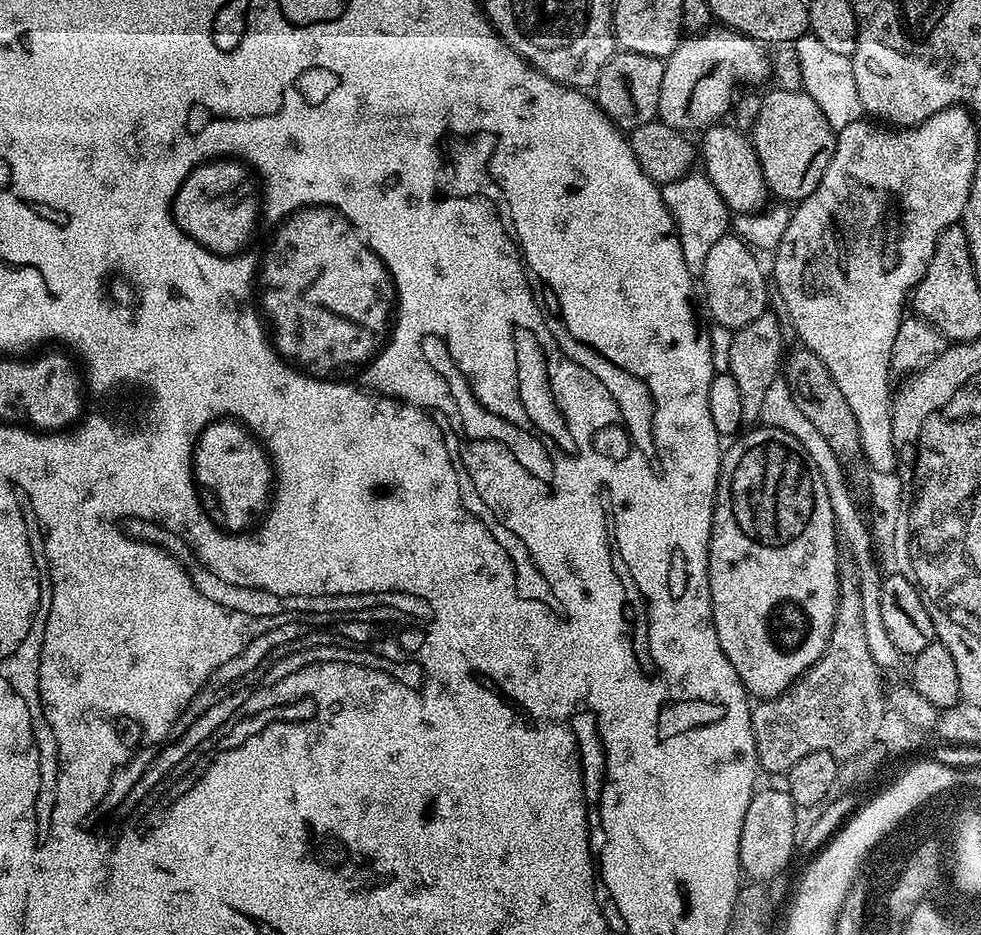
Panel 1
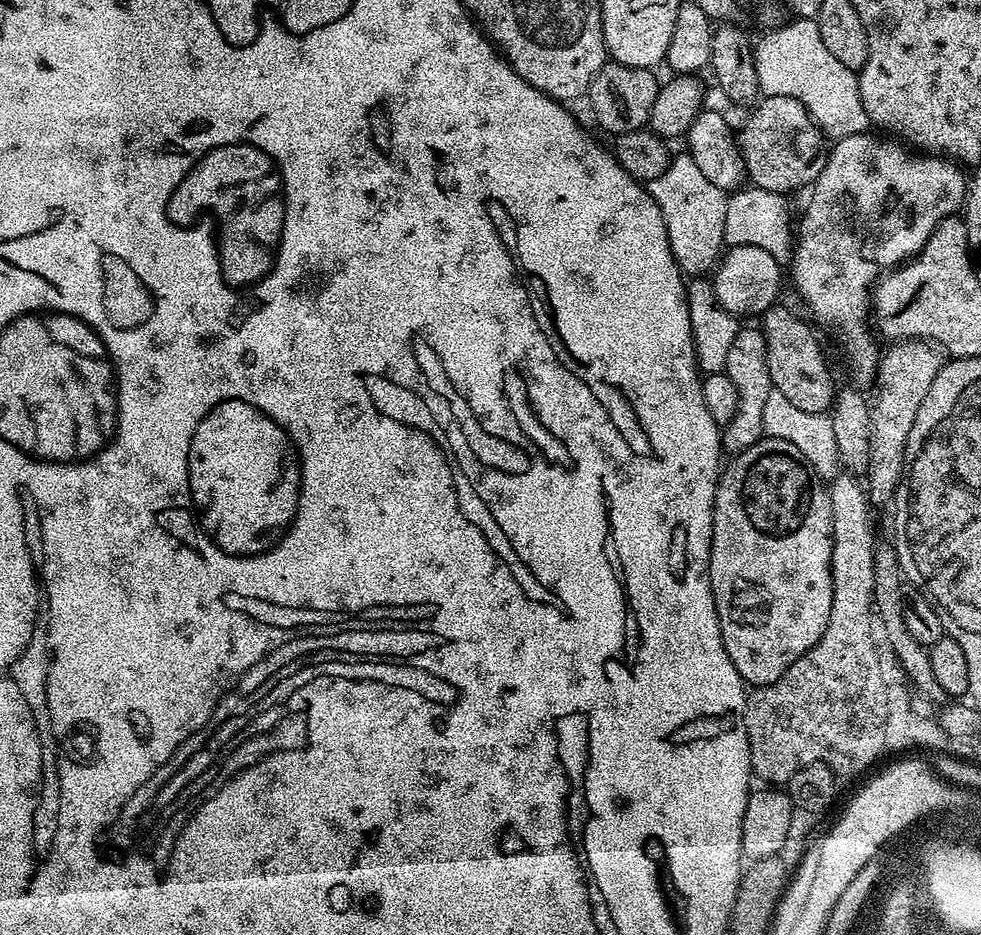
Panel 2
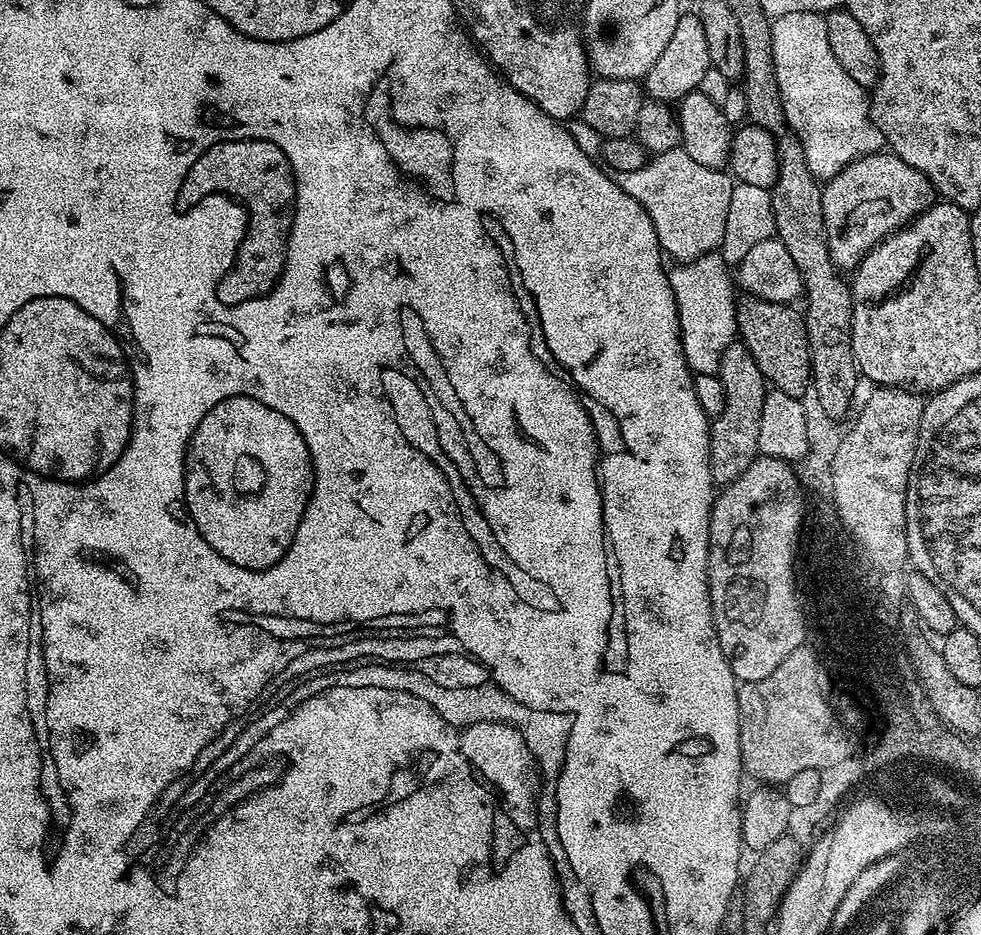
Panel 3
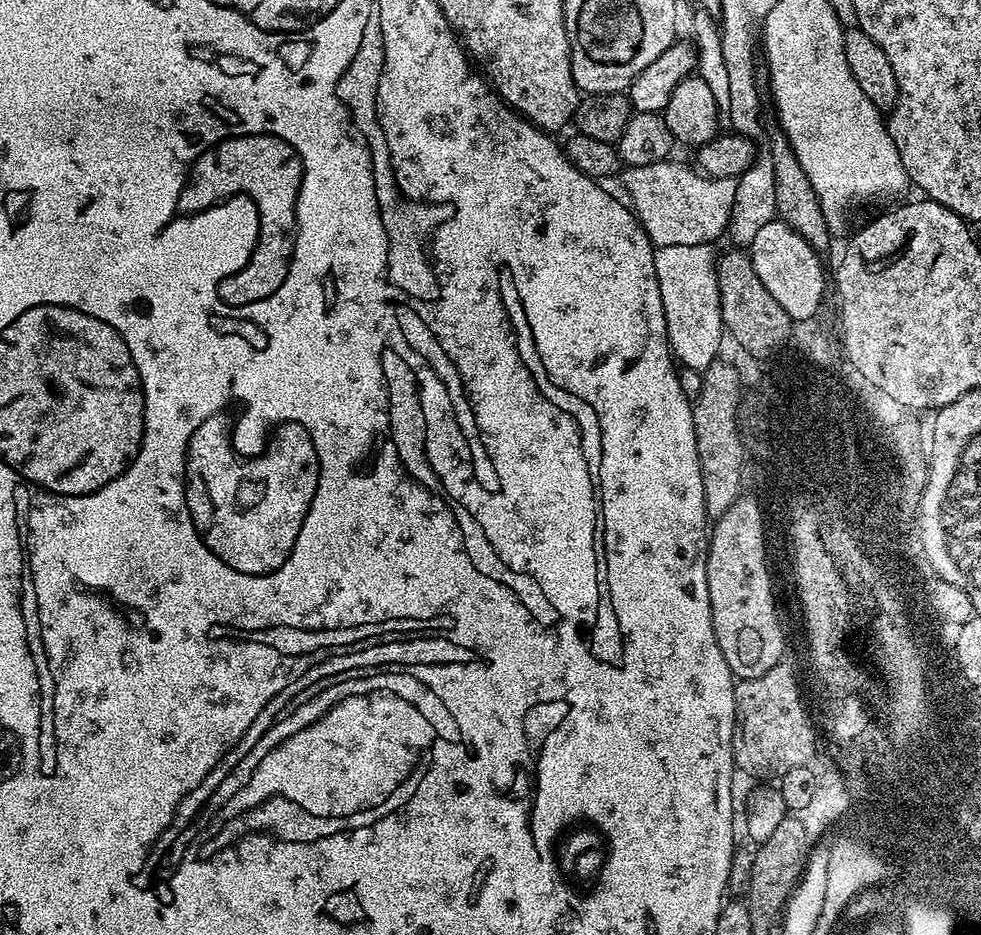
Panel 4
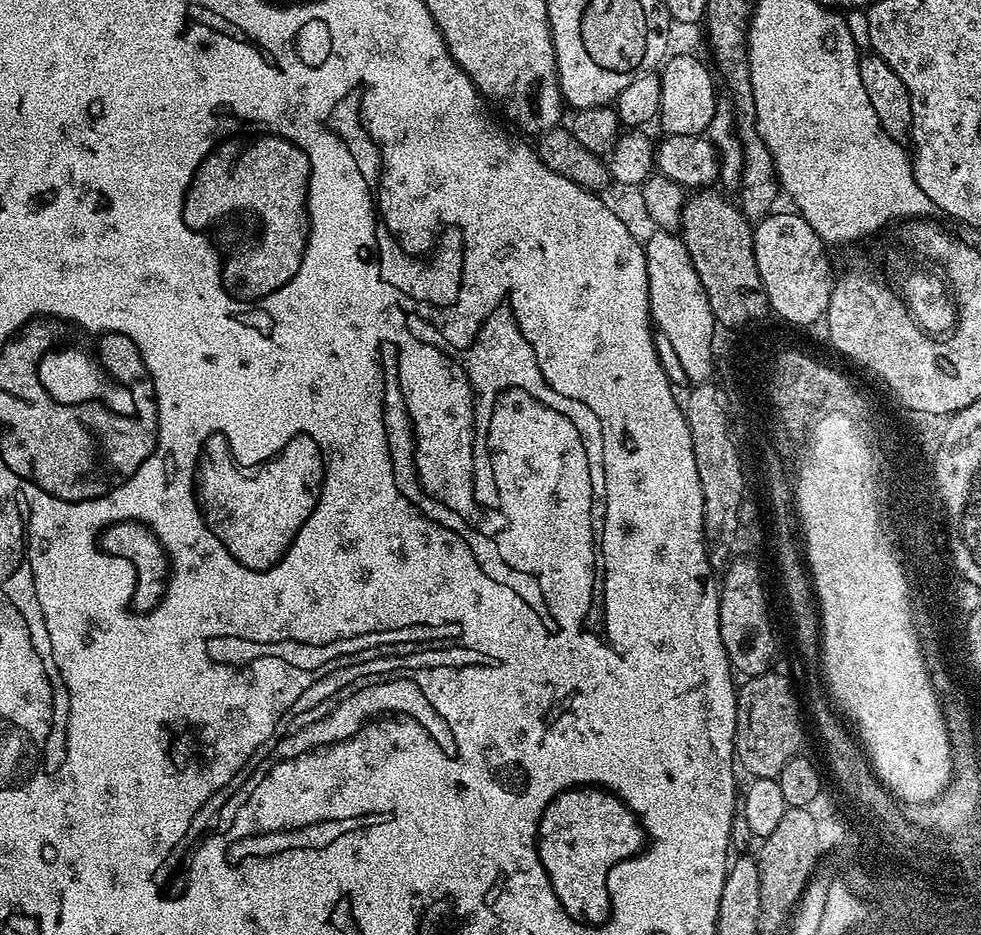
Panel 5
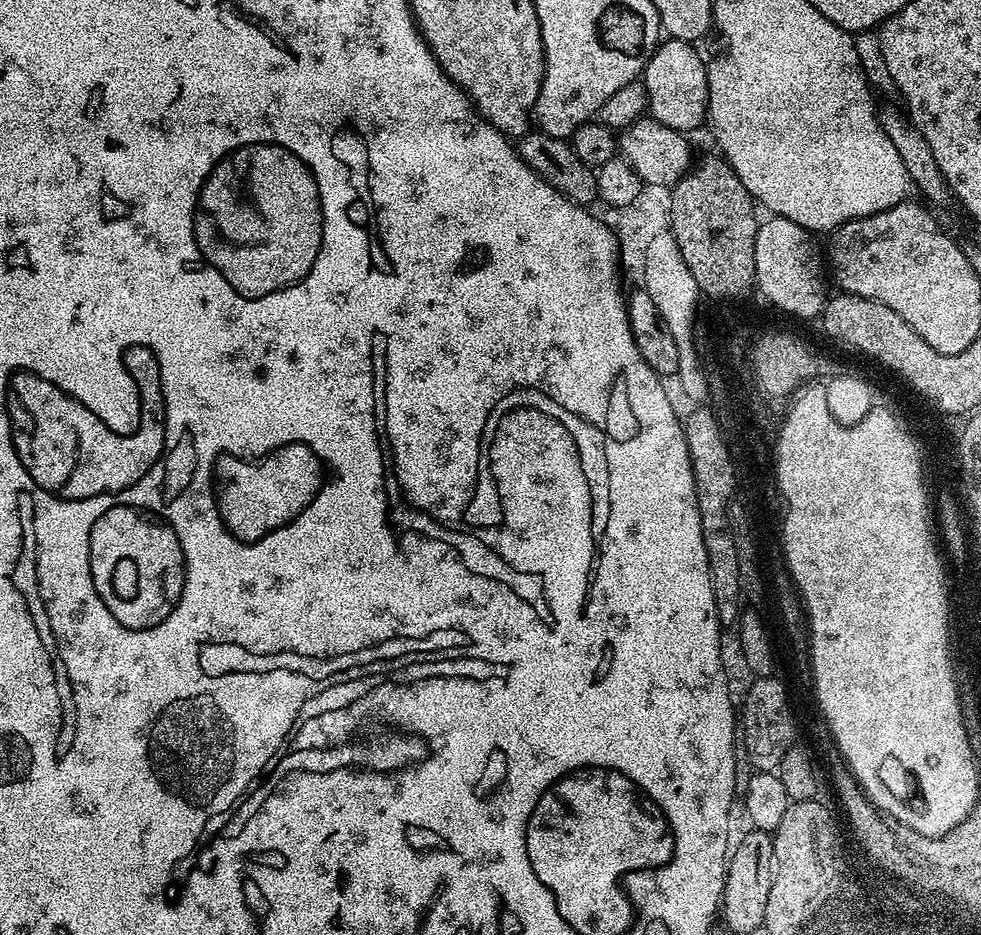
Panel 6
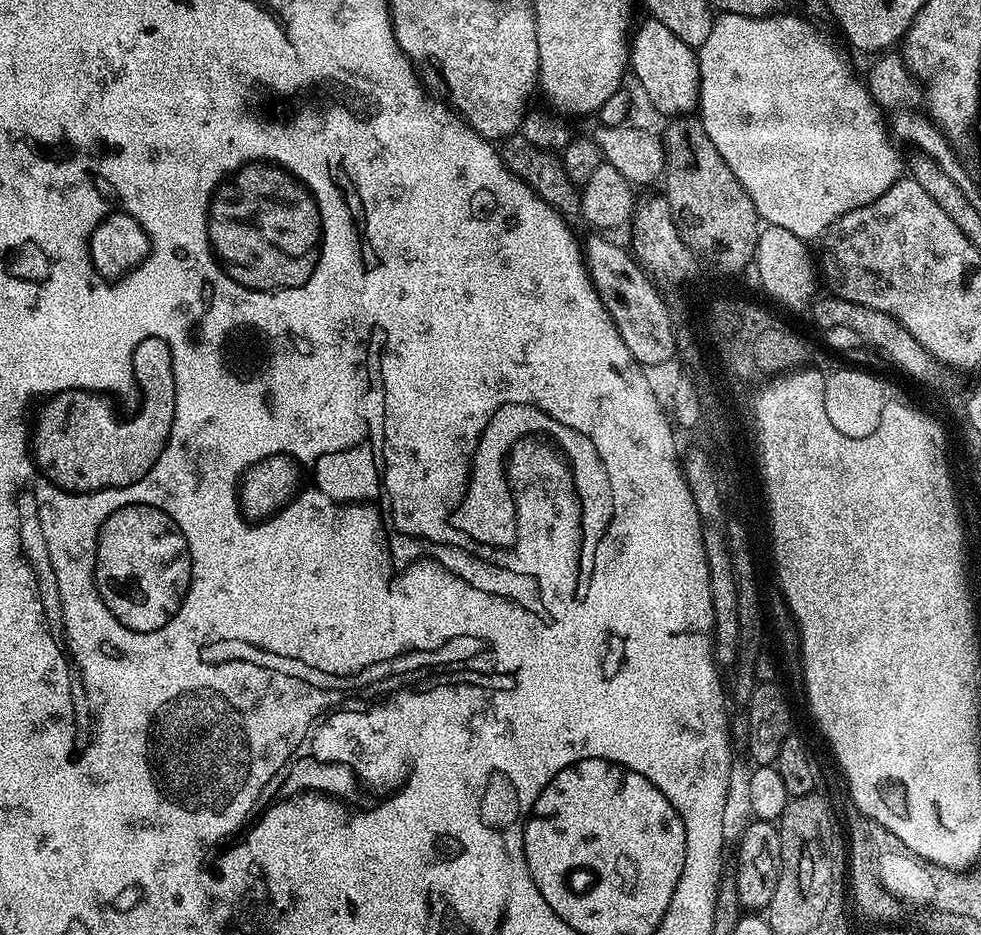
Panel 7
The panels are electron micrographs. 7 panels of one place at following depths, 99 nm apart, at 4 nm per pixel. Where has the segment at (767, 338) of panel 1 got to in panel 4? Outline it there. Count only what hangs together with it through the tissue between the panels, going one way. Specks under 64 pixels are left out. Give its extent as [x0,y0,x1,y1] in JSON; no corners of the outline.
[692,364,742,518]

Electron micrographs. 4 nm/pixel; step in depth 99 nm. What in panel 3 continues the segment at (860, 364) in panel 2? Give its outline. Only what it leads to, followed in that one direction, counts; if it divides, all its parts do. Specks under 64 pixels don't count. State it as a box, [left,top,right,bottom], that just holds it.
[822,150,933,269]

